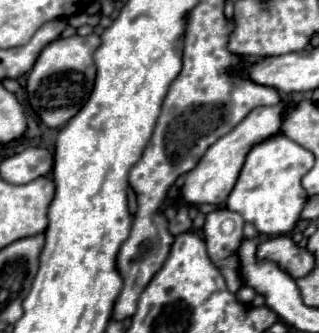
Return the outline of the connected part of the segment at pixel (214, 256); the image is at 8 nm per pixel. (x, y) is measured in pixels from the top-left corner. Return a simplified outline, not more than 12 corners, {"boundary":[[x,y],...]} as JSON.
{"boundary":[[210,212],[204,224],[208,256],[238,292],[244,218]]}

